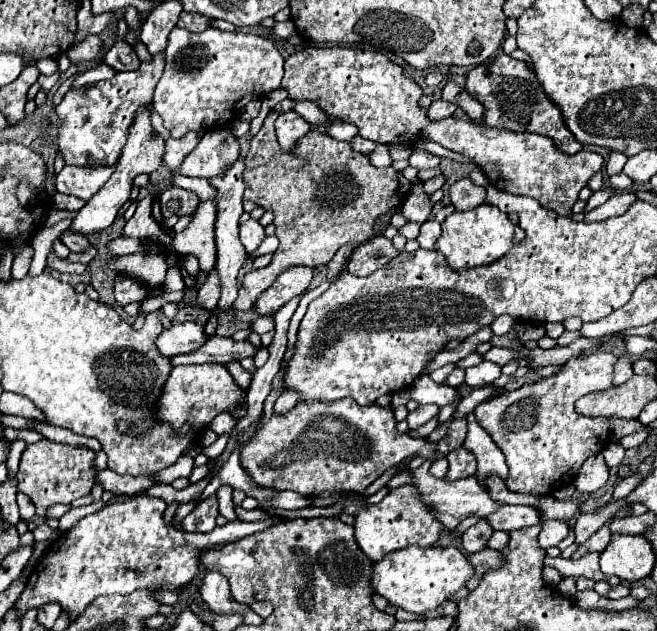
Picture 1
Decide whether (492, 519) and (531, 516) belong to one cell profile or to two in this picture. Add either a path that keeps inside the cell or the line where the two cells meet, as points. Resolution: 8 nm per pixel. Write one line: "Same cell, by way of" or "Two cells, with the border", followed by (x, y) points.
Same cell, by way of (524, 510)

